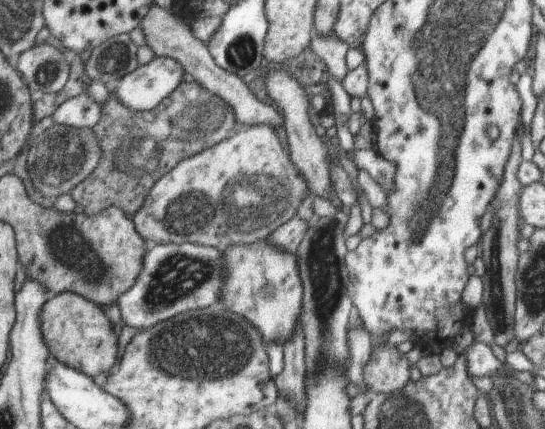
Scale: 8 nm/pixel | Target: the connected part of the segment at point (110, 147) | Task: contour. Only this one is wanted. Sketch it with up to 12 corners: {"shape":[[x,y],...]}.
{"shape":[[184,80],[151,111],[110,87],[102,165],[70,193],[136,215],[186,158],[236,133],[233,106]]}

